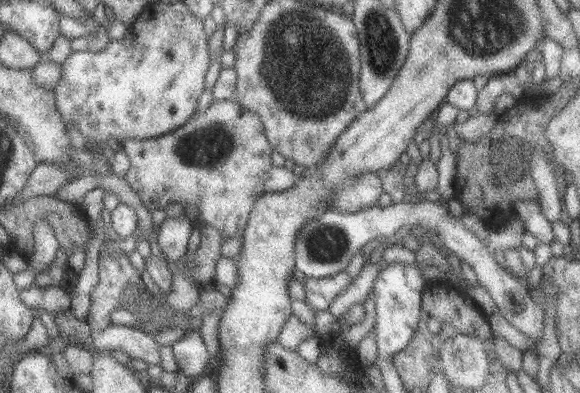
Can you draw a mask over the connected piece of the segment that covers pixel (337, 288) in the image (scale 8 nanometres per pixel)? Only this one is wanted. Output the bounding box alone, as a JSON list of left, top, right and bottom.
[302,271,350,311]

